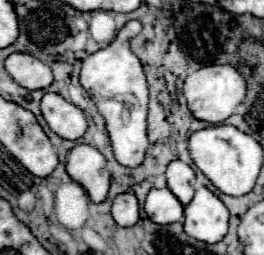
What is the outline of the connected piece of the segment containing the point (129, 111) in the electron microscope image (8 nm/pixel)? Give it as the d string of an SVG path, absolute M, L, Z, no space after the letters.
M140 21L126 23L118 37L106 47L82 61L80 85L90 93L94 105L106 121L106 131L114 149L114 157L124 167L138 167L144 161L148 147L146 115L148 115L148 87L140 59L130 51L130 39L142 31Z

